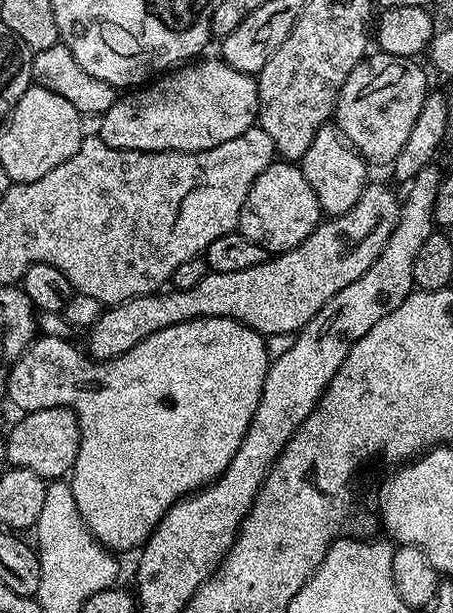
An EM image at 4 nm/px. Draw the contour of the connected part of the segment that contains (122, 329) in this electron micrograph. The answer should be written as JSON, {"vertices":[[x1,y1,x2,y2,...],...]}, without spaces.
{"vertices":[[369,182,354,209,325,218,306,241,289,251,273,254,258,265,250,265,250,269,238,269,234,273,209,271,198,285,185,291,168,289,101,310,98,321,87,332,87,354,97,361,115,359,155,331,206,317,226,317,245,323,265,337,298,332,330,297,342,293,346,285,354,285,354,281,378,261,386,241,390,241,390,233,394,233,394,225,398,225,400,205,398,195,396,199,386,184]]}

